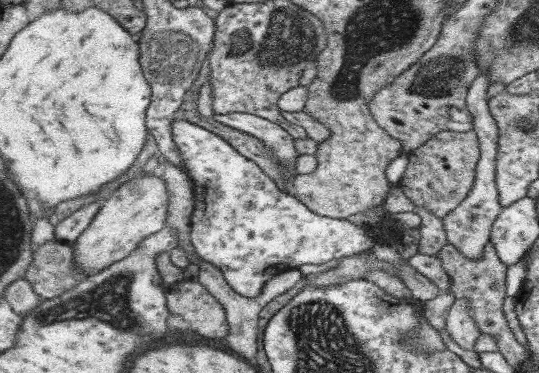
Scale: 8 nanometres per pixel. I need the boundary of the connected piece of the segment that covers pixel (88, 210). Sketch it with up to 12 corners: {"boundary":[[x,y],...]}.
{"boundary":[[100,201],[56,225],[56,240],[71,244],[93,223]]}

